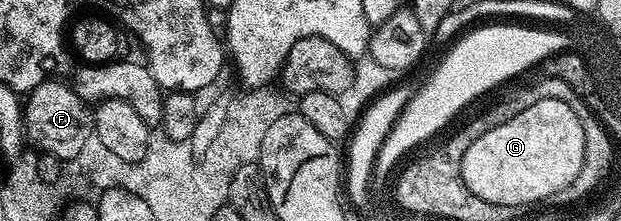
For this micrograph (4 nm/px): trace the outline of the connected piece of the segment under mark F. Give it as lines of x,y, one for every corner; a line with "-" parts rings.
46,78
24,97
24,139
38,153
56,156
62,162
73,162
85,144
90,143
91,108
88,103
78,99
77,93
66,81
64,84
53,79

